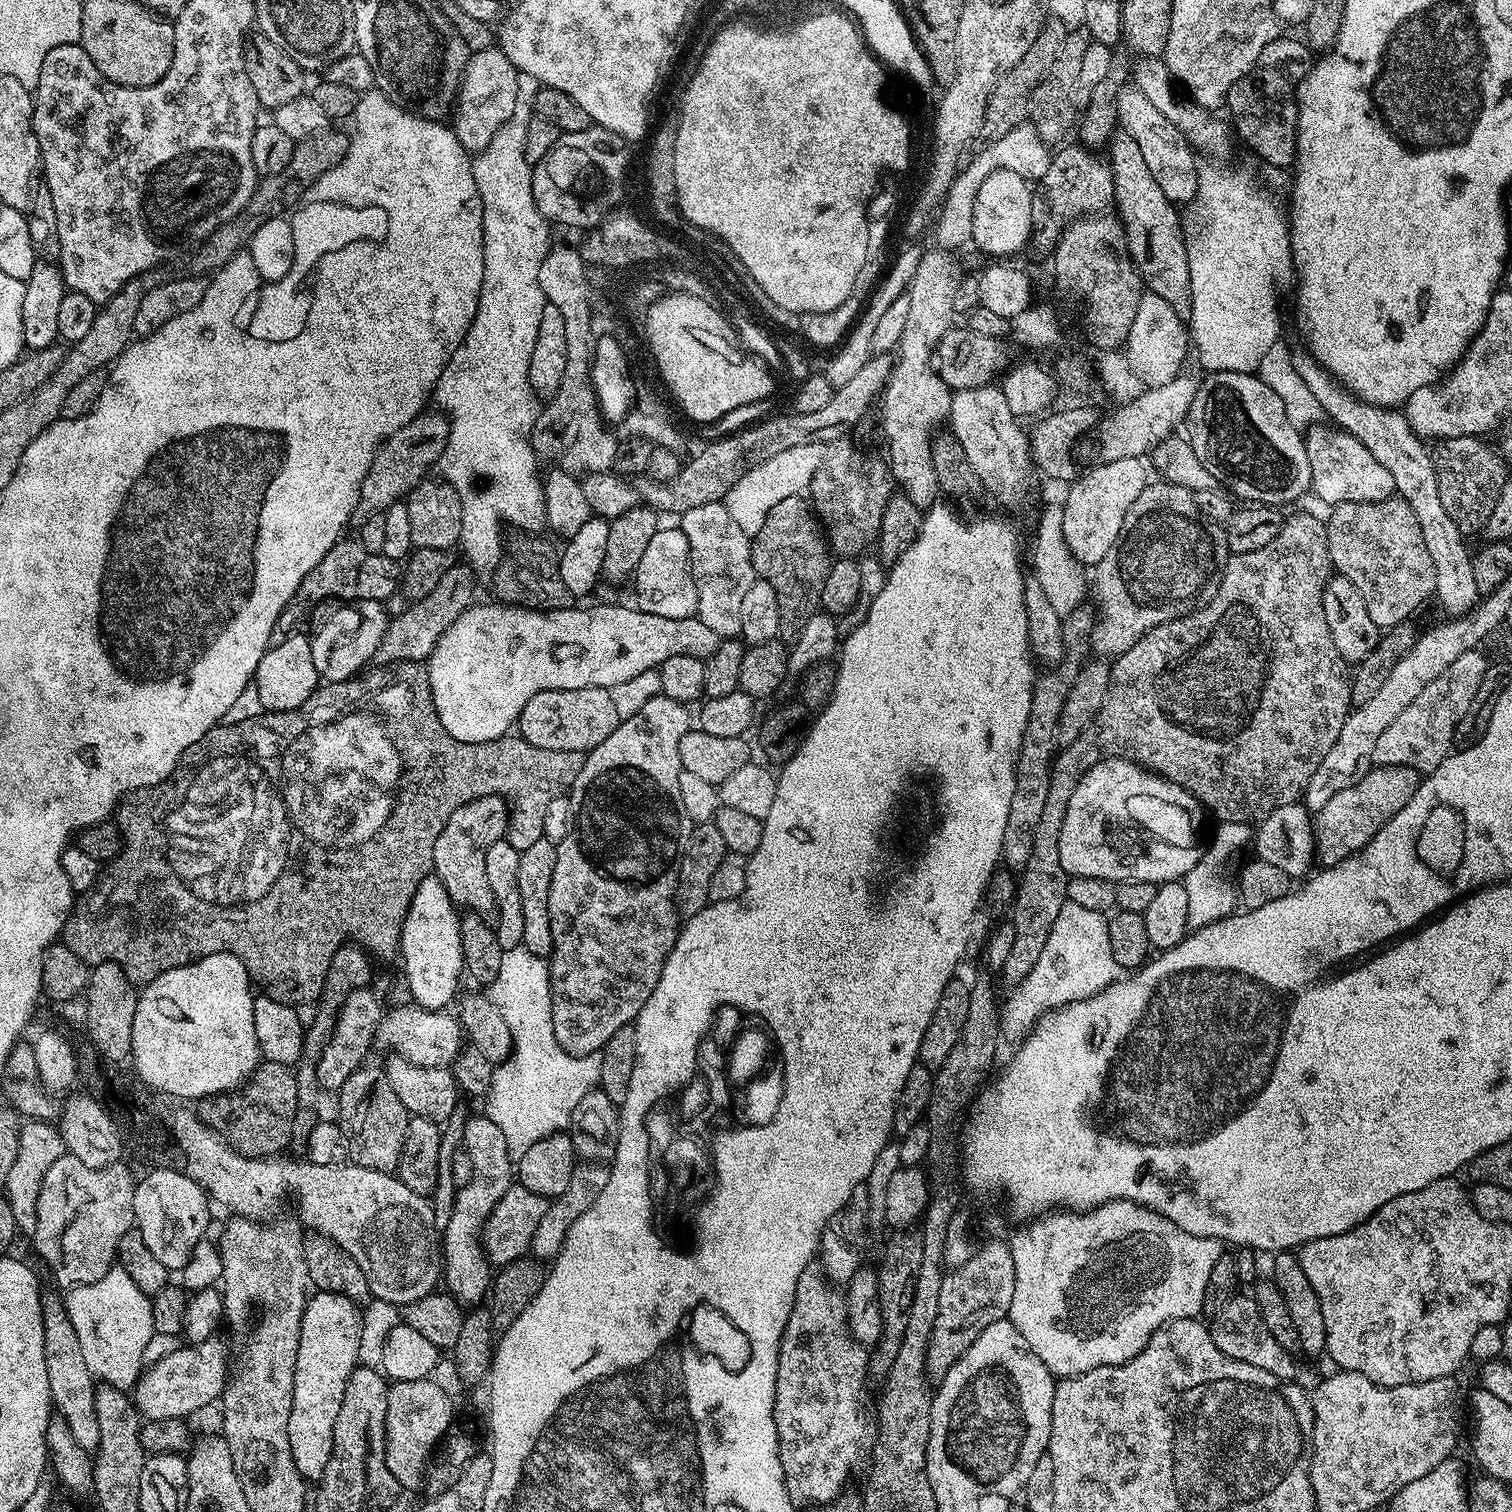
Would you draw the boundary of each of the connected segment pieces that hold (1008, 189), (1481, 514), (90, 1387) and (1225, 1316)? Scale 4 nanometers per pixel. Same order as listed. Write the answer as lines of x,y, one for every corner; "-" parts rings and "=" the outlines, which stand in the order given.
1014,170
992,172
976,195
971,243
989,252
992,258
1008,258
1011,252
1020,252
1024,243
1029,243
1033,227
1034,192
1029,181
=
1476,436
1444,439
1433,445
1430,454
1435,464
1442,506
1465,536
1483,531
1494,510
1498,494
1508,479
1507,461
1493,445
1491,447
1486,443
1485,439
=
45,1295
42,1299
44,1311
44,1349
46,1350
46,1374
50,1378
50,1394
57,1413
66,1422
74,1442
85,1450
98,1448
98,1414
94,1414
94,1394
97,1381
86,1370
82,1348
78,1346
78,1334
64,1308
63,1299
58,1295
=
1251,1295
1232,1296
1230,1302
1226,1302
1226,1306
1222,1306
1222,1310
1218,1310
1218,1314
1211,1317
1210,1331
1214,1346
1218,1346
1222,1354
1235,1360
1250,1362
1250,1366
1258,1366
1258,1370
1266,1370
1279,1380
1292,1382
1297,1379
1296,1364
1292,1361
1293,1353
1274,1342
1274,1334
1266,1330
1266,1322
1262,1322
1262,1314

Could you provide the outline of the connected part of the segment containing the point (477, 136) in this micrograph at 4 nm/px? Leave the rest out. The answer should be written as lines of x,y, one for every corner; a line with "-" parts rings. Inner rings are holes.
498,46
469,55
464,77
460,79
460,94
454,105
454,131
458,142
462,142
469,154
482,151
514,112
514,102
518,102
520,75
514,62
510,62
510,58
506,58

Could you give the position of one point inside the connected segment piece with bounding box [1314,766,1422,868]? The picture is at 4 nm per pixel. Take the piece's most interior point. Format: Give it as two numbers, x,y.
1347,824

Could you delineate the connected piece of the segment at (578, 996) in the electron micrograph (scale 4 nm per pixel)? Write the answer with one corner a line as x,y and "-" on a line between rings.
663,694
650,698
638,714
621,720
606,742
585,755
582,770
572,783
570,799
578,811
575,827
556,844
554,878
550,882
554,946
548,960
554,1038
571,1056
603,1052
615,1031
635,1021
646,1006
646,998
654,994
662,966
680,933
682,919
676,912
673,891
686,827
678,790
682,771
678,746
690,730
688,711
685,705

